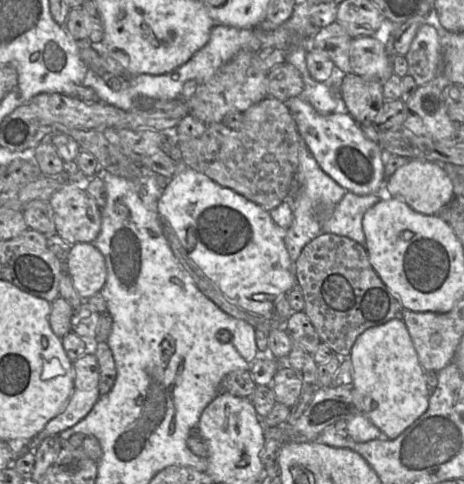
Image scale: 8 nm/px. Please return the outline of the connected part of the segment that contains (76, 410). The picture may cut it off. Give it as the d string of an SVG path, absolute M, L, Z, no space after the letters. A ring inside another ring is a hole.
M86 352L73 362L74 389L64 408L34 440L59 435L87 416L97 402L99 393L99 364L94 353Z

